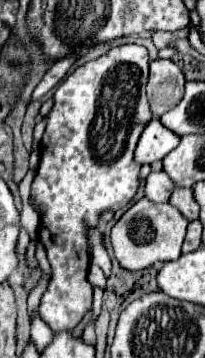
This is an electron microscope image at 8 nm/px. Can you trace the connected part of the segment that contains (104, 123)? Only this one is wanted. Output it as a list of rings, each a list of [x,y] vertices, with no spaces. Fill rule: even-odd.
[[[124,44],[112,48],[96,60],[78,66],[66,80],[56,86],[54,106],[46,116],[46,130],[40,142],[40,164],[32,182],[32,196],[40,202],[44,214],[40,222],[38,238],[46,246],[48,262],[52,268],[52,280],[40,300],[40,316],[48,326],[58,332],[82,322],[84,312],[92,306],[92,286],[86,280],[88,274],[88,244],[86,226],[96,226],[100,214],[106,210],[124,208],[138,190],[140,166],[134,162],[136,142],[152,120],[150,106],[146,100],[148,80],[148,50],[138,44]]]

